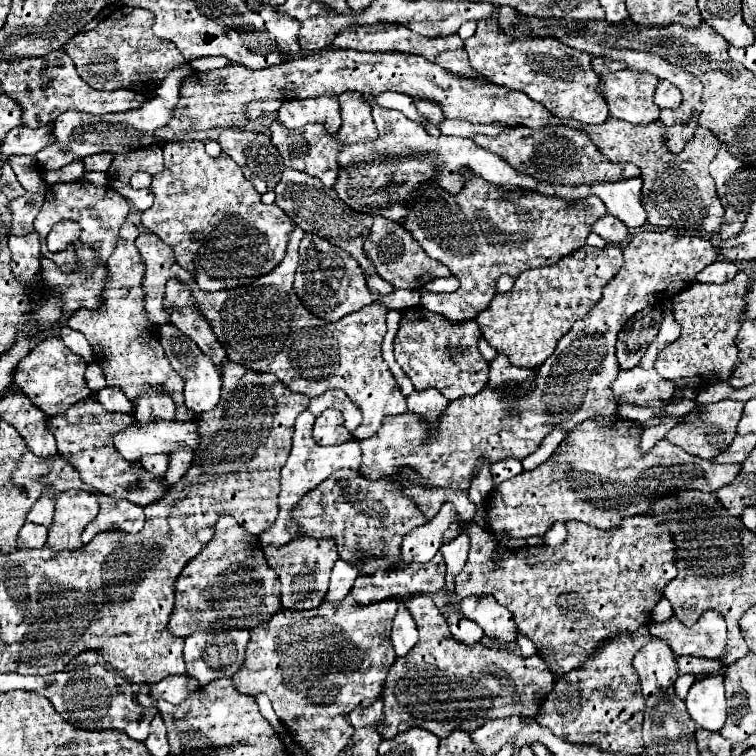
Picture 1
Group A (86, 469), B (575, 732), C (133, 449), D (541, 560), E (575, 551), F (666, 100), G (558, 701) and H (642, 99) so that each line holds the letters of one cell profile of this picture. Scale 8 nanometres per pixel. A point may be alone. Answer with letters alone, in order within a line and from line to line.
A
B G
C
D E
F
H

